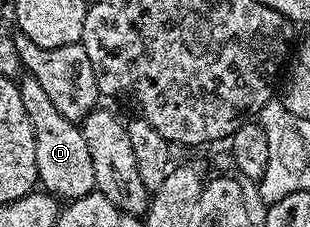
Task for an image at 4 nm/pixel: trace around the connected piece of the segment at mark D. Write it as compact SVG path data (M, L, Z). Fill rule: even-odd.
M21 76L18 92L20 101L24 101L24 113L28 113L28 121L34 130L36 169L41 190L62 201L73 201L91 195L96 190L96 172L92 169L92 157L88 154L88 144L82 136L81 126L62 116L56 105L52 105L52 100L44 94L40 81L32 76Z

